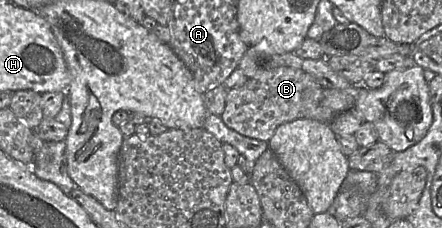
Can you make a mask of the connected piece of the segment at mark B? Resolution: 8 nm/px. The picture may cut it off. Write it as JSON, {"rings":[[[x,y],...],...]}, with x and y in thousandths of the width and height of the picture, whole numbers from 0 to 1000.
{"rings":[[[631,294],[588,342],[561,346],[545,382],[514,395],[500,522],[536,583],[606,627],[631,553],[686,522],[701,478],[713,478],[729,439],[731,404],[733,386],[686,307]]]}

